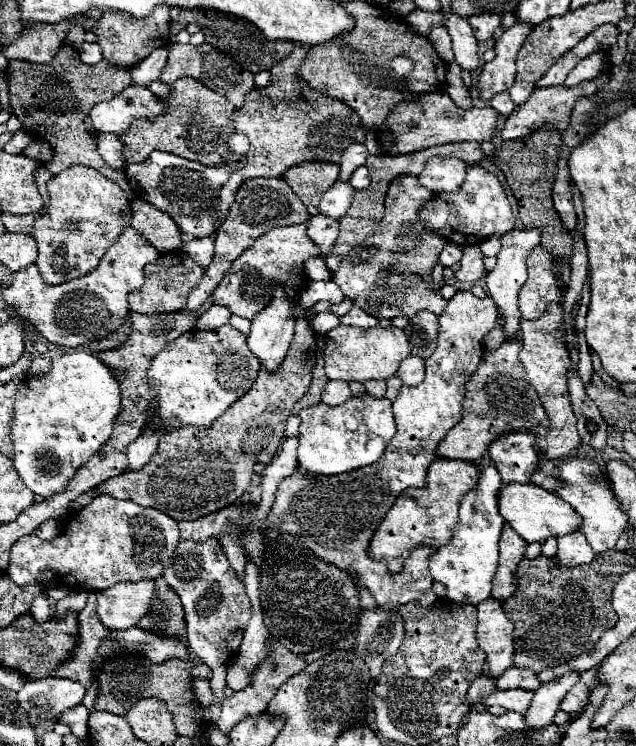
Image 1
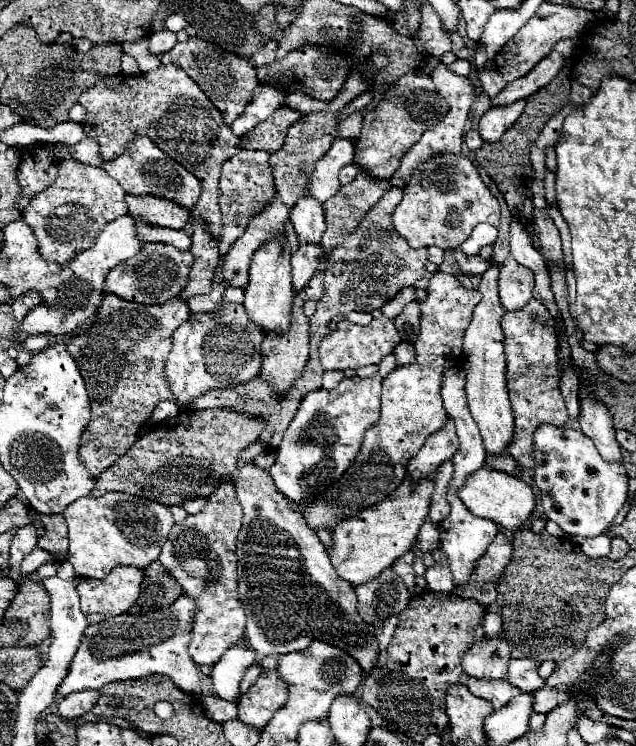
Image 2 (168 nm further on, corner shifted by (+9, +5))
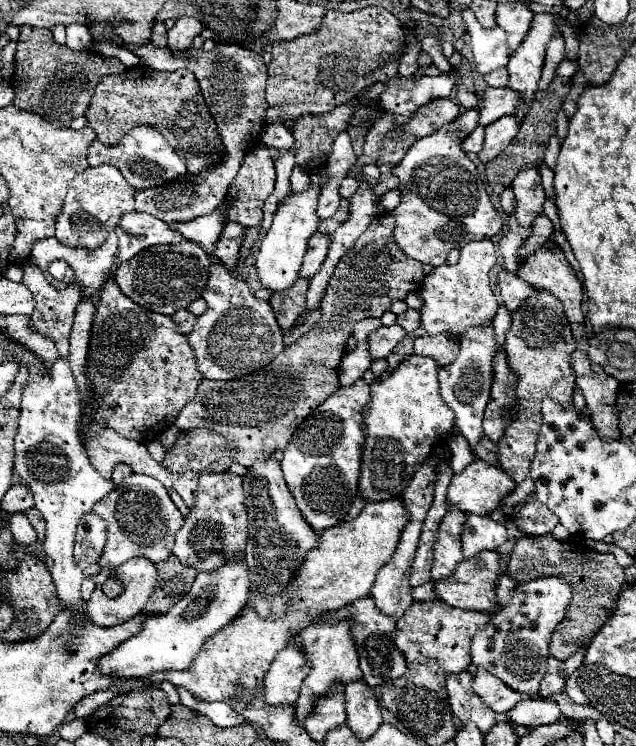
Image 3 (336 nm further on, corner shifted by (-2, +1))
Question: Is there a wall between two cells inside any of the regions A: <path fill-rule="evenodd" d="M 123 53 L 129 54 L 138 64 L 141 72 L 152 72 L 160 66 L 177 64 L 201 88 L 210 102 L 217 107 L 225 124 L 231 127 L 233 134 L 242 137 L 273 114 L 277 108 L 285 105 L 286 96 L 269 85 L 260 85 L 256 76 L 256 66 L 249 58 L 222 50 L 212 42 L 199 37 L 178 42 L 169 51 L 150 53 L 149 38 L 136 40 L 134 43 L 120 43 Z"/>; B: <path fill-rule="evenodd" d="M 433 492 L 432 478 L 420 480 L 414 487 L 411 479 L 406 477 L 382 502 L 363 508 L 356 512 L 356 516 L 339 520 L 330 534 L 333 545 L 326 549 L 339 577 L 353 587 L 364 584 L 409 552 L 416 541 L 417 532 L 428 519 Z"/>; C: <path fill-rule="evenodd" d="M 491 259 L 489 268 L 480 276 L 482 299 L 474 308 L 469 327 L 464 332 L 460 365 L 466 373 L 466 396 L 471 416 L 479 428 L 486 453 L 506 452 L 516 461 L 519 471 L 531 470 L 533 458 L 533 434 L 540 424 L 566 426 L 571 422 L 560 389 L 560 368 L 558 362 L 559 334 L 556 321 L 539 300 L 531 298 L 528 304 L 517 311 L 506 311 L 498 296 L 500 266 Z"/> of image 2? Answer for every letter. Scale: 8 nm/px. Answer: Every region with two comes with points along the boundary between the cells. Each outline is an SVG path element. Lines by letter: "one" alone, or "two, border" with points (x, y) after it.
A: two, border (259, 84), (252, 92), (244, 109), (230, 124), (231, 126)
B: one
C: two, border (505, 310), (500, 325), (504, 335), (505, 381), (514, 425), (506, 450)

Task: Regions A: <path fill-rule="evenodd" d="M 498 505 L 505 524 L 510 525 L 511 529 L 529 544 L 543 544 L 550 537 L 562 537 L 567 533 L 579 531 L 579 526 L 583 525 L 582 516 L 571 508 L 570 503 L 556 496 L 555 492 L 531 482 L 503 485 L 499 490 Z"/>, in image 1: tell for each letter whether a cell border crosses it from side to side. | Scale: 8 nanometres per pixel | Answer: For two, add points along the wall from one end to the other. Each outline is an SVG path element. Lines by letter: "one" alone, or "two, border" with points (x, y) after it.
A: one

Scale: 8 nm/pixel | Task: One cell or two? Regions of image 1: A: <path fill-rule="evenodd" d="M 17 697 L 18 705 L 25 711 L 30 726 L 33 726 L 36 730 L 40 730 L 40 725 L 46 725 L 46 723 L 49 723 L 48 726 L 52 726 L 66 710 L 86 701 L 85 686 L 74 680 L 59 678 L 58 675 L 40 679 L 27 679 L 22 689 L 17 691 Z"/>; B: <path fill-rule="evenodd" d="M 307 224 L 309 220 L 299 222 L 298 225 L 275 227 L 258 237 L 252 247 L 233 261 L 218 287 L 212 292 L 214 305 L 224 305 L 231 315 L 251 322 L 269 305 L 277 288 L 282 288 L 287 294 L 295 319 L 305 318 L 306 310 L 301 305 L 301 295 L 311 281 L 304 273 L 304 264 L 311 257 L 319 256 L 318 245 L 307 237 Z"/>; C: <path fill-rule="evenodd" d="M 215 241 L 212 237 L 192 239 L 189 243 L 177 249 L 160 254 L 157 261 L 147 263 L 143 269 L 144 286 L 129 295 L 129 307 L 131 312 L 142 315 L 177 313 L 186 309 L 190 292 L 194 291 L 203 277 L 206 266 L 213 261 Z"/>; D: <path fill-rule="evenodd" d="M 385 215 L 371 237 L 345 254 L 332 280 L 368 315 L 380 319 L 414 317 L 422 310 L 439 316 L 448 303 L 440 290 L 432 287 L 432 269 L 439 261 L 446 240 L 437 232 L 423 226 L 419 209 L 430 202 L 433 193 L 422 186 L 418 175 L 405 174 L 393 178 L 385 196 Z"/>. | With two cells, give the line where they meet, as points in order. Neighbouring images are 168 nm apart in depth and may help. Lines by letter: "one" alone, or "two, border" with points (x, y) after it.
A: one
B: one
C: two, border (181, 249), (192, 259), (204, 268)
D: one

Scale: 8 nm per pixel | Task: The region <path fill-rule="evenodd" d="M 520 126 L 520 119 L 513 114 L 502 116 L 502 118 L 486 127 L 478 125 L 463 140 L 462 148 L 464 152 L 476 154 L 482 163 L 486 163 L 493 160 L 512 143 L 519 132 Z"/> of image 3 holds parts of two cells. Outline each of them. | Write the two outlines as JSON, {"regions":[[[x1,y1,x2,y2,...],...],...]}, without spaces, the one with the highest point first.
{"regions":[[[513,114,502,116,496,122,488,124,485,127,483,148,477,155,477,158,482,163,493,160,512,143,512,140,514,140,516,134,519,132,520,126,520,119,513,116]],[[478,125,472,133,466,137,461,143,464,152,468,154,473,153,478,155,483,148,483,142,485,140,485,126]]]}

